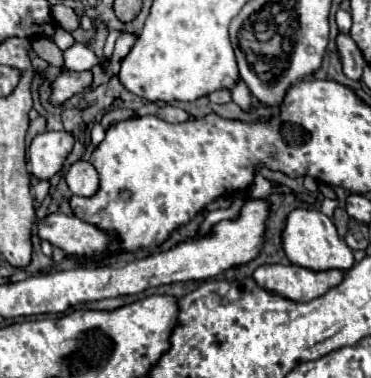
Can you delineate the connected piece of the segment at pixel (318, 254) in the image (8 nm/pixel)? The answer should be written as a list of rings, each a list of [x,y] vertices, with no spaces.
[[[295,209],[287,217],[287,225],[283,231],[283,247],[293,265],[305,267],[309,271],[327,271],[327,269],[349,271],[355,263],[353,251],[339,239],[333,221],[315,209]]]

